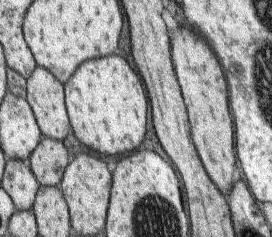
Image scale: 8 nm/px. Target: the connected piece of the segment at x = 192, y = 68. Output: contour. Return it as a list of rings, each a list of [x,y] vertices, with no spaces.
[[[180,27],[173,41],[175,74],[186,104],[193,144],[199,158],[223,196],[227,197],[233,182],[233,172],[239,166],[235,152],[234,122],[229,106],[229,90],[223,68],[215,52],[201,34]]]

